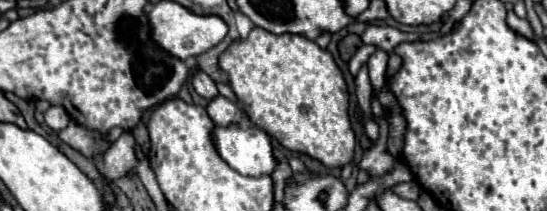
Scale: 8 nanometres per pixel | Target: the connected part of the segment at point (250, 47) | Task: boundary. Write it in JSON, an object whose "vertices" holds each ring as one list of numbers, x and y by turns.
{"vertices":[[254,27,244,41,234,41,218,57,218,67,228,75,230,87,236,93,238,103,242,105,248,119,256,127,272,135,280,145,290,151,304,153,330,169,344,167,352,161,356,139,348,117,348,91,340,69,336,67,332,55,326,49,318,47,314,41,302,35,274,35,266,29]]}

